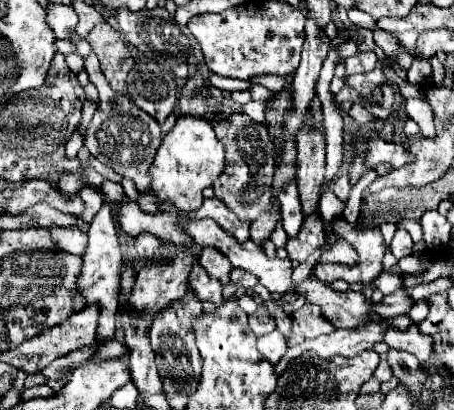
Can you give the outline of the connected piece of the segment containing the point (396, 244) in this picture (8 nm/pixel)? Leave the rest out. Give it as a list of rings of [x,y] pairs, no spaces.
[[[397,229],[395,231],[395,237],[391,241],[391,253],[401,259],[401,257],[407,257],[411,255],[413,251],[413,241],[411,241],[411,235],[405,231],[405,229]]]

